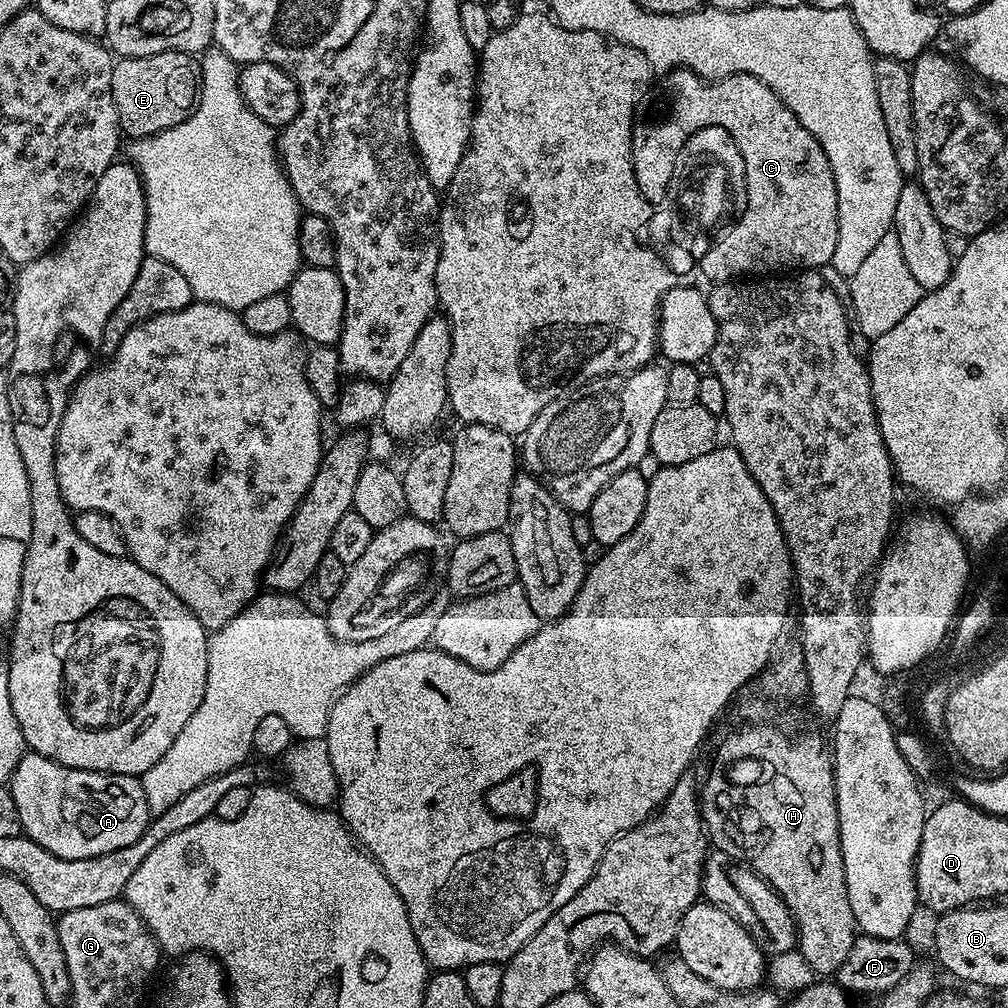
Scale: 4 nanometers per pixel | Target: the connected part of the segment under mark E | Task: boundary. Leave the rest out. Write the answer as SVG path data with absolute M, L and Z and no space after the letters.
M163 52L153 56L129 56L115 61L112 93L125 137L153 136L178 126L196 109L200 98L200 61L190 52Z

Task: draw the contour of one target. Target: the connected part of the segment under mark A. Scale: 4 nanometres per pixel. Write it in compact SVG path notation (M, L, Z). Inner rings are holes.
M31 750L25 751L10 781L23 835L58 858L94 858L122 850L142 838L150 813L143 783L134 776L74 770Z

